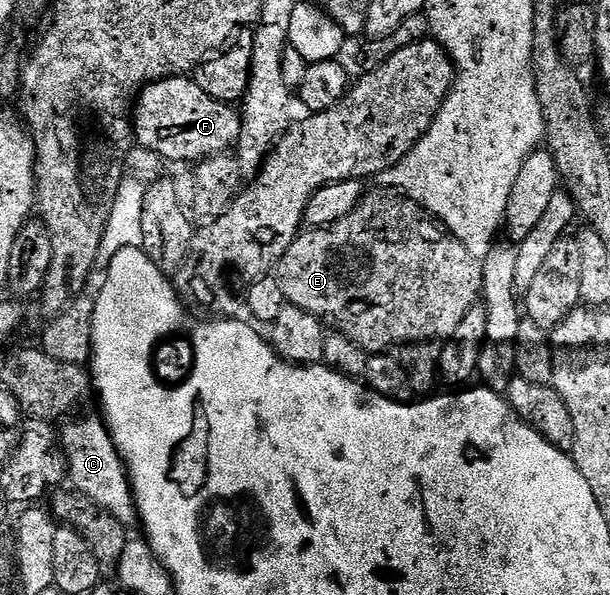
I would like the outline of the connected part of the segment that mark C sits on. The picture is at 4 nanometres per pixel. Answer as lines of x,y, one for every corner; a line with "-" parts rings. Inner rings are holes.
83,418
67,425
59,432
59,444
69,468
72,489
97,507
112,514
124,526
138,521
132,483
102,419

